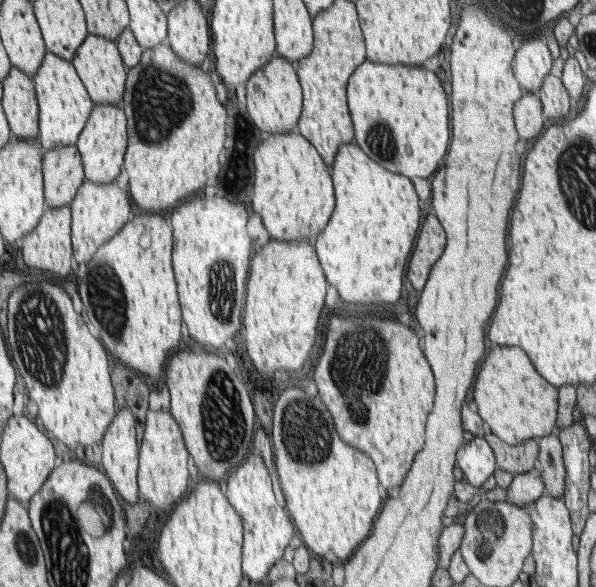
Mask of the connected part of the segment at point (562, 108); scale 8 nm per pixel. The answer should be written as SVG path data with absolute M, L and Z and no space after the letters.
M548 74L538 91L538 97L543 105L545 117L554 120L568 114L571 99L568 97L566 87L562 85L562 78Z

